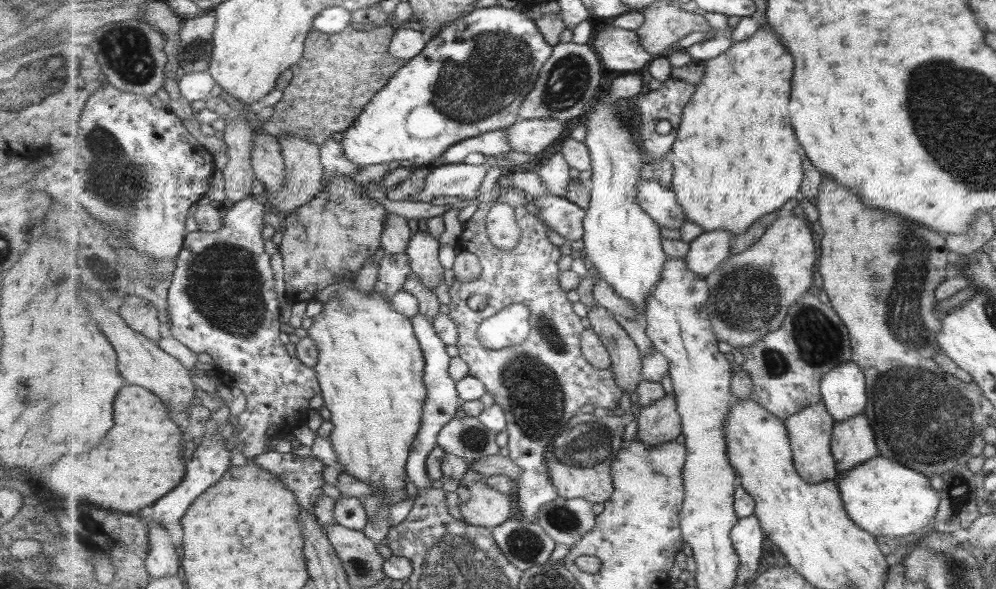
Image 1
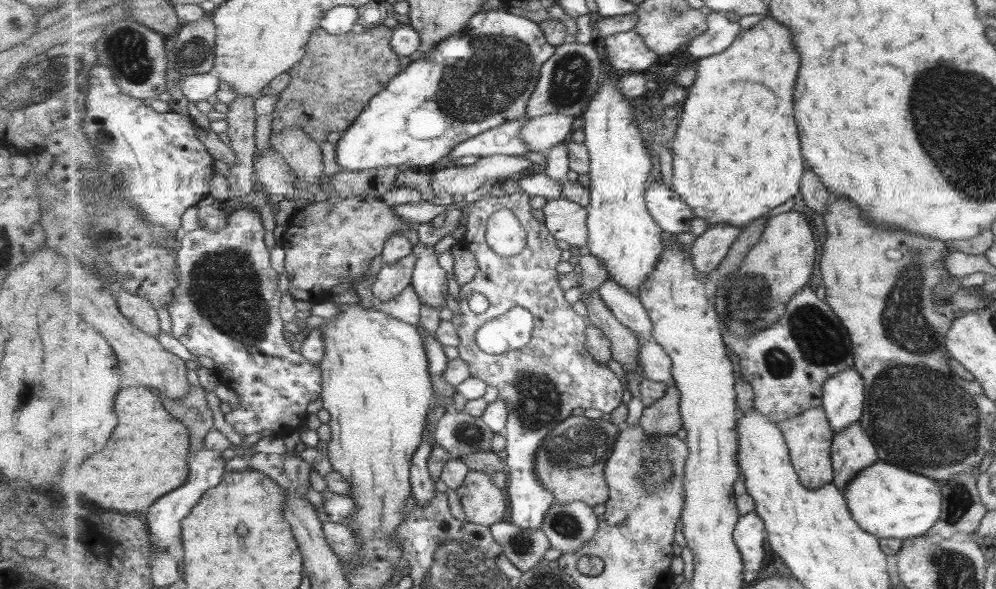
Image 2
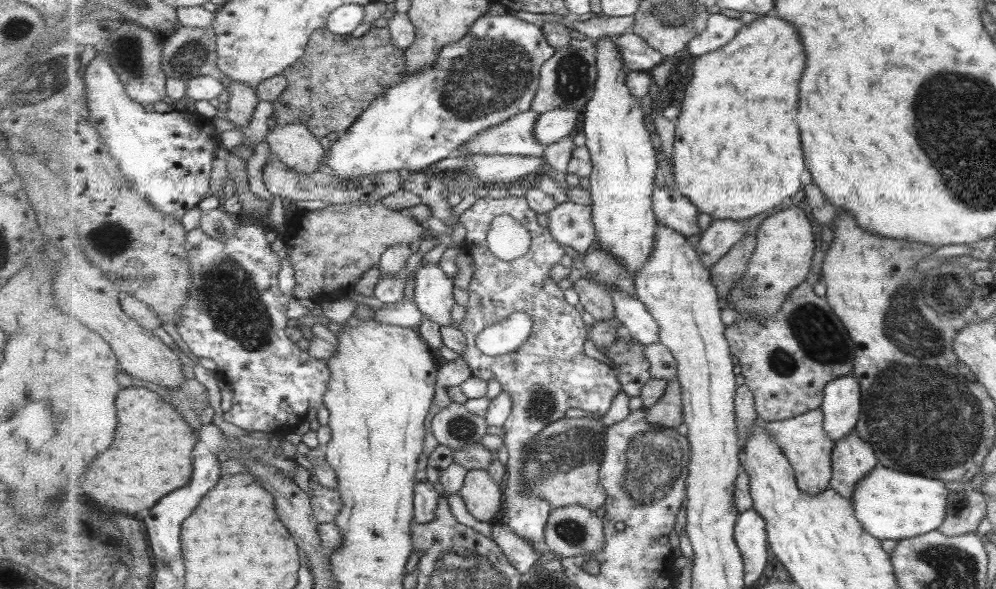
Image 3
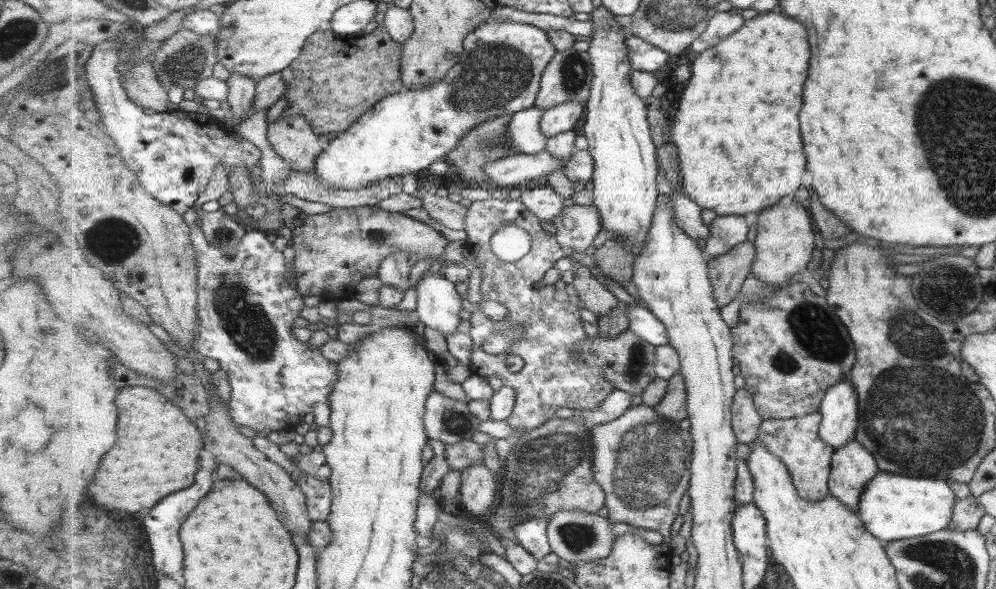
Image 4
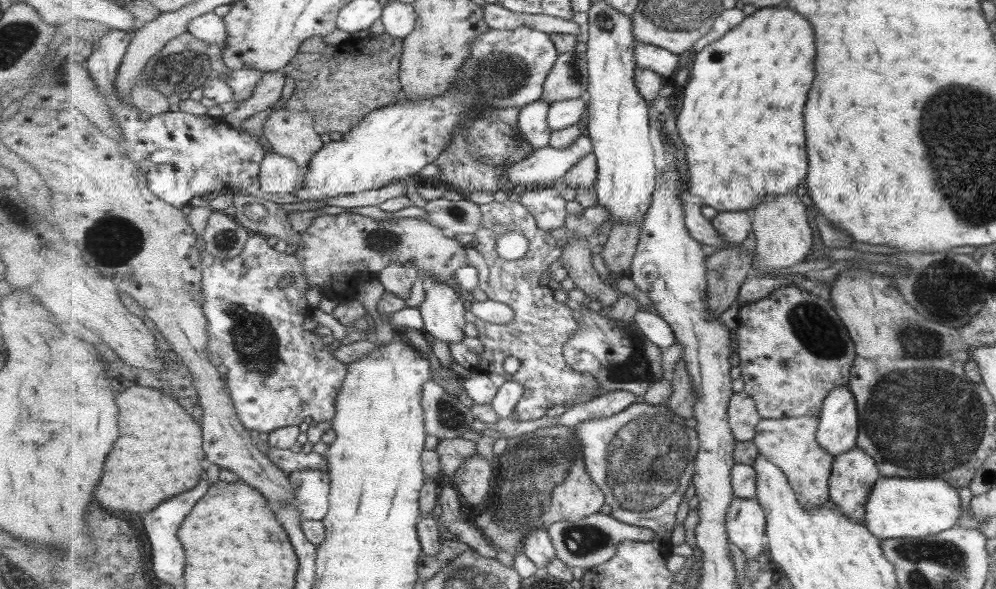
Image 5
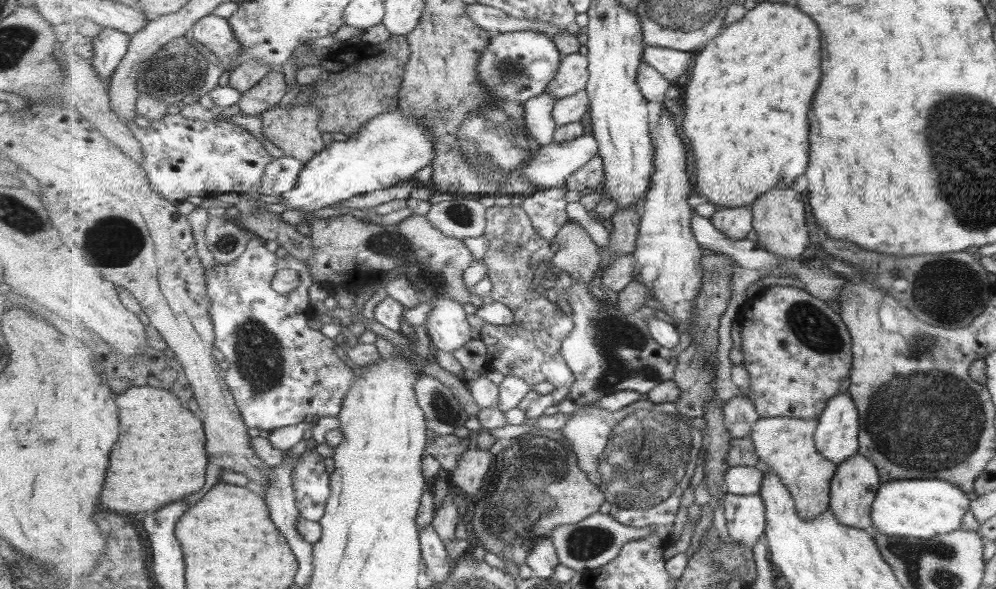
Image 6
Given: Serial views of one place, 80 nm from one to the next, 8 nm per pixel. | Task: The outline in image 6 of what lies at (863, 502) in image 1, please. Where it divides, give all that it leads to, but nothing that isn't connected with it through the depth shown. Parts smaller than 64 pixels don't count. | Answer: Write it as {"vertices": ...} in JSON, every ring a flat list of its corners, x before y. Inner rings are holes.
{"vertices":[[942,479,935,480,893,480,880,483,872,502,870,532,928,539,936,535,949,534,959,528,963,514,970,509,965,492,951,486]]}

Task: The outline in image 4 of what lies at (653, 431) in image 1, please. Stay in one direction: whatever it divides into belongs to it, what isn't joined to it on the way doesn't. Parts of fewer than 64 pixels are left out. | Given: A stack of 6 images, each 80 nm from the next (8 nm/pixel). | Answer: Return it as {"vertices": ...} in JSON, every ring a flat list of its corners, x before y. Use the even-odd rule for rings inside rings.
{"vertices":[[681,371,670,378,667,394,656,409,662,417,667,417,672,421,680,422,689,419,688,392]]}

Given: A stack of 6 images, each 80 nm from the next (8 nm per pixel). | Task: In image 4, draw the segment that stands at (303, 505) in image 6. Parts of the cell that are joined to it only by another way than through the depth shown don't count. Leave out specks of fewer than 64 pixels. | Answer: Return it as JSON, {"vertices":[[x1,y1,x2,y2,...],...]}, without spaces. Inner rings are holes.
{"vertices":[[303,473,296,482,305,493,309,518,313,521,326,521,331,514,333,500,330,481,324,481,315,475]]}

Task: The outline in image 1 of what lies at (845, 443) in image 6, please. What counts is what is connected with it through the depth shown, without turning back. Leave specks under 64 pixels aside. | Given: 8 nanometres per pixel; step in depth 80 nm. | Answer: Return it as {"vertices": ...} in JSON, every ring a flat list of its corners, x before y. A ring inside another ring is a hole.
{"vertices":[[856,362,845,363,824,375,822,400,835,419,845,422,863,414,869,400,866,374]]}

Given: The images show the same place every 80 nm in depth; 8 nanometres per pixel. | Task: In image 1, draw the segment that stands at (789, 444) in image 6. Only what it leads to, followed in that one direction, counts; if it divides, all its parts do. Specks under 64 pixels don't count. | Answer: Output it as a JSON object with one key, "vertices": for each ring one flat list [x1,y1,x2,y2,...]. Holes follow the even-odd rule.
{"vertices":[[825,402,807,407,799,414,790,416,786,421,790,431,790,441,794,453,796,470,809,483,838,479,838,462,832,453,835,419,831,416]]}

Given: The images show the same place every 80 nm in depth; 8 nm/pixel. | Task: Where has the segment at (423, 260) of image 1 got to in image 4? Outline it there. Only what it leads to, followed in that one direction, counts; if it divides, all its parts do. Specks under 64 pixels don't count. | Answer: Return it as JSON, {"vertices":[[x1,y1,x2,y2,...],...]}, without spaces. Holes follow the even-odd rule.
{"vertices":[[443,271,425,272,422,280,417,285,417,314,423,327,438,330,443,336,449,336,457,332,461,324,461,312,463,312,462,294,456,289,456,284,443,275]]}

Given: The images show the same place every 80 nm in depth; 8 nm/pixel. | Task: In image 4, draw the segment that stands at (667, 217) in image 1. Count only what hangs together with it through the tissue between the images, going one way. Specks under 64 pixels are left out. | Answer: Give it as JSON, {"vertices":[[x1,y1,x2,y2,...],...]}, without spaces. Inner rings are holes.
{"vertices":[[678,192,669,194,676,212,675,222,679,224,679,228,691,238,702,238,705,241,711,236,711,227,703,222,702,212,704,211,691,196,687,197]]}

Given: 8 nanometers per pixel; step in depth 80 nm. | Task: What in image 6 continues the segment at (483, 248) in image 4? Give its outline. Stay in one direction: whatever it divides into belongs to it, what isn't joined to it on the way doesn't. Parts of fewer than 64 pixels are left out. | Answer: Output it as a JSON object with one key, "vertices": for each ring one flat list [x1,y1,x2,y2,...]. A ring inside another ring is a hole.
{"vertices":[[493,205,487,211,488,222,483,237,489,241,489,249,482,260,489,265,488,277,494,282,493,300,502,302,513,309,515,320,509,326,487,324,480,331,480,338,488,348,487,370,498,370,505,376,517,376,525,382,541,384,549,382,555,389,546,395,531,391,518,406,525,411,527,419,541,417,549,406,559,404,568,397,575,382,574,372,562,355,562,346,569,333,574,329,572,315,562,312,556,303,549,302,547,297,529,290,529,284,535,276,537,264,549,261,556,255,551,250,551,240,539,236,535,231,530,215,522,206],[507,243,518,245,518,251,508,253,504,246]]}

